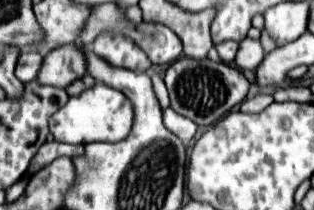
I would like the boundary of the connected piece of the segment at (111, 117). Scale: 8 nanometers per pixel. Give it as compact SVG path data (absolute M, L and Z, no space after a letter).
M96 83L92 89L84 91L78 97L70 97L68 103L56 111L50 119L50 133L60 143L70 145L86 145L92 141L122 141L128 137L132 129L132 103L120 91Z

